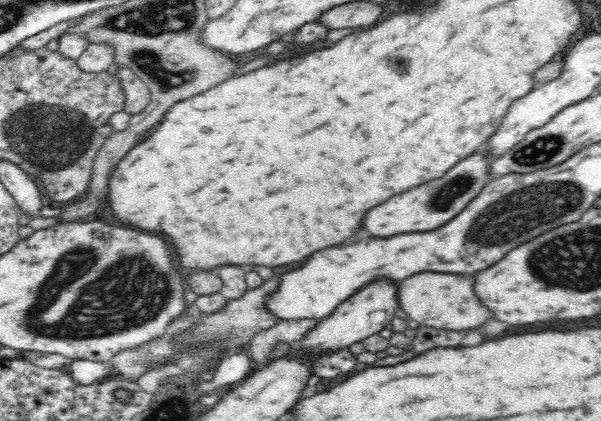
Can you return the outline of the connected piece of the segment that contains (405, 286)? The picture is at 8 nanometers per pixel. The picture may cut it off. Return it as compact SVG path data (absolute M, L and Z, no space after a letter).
M424 272L416 274L408 280L402 280L395 292L399 306L407 314L408 320L416 320L418 324L444 328L444 330L466 330L478 328L482 322L490 320L492 314L476 300L472 294L472 280L464 280L460 276Z

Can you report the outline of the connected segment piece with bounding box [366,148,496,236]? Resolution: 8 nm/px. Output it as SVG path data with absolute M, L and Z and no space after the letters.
M480 151L472 153L458 164L455 164L444 176L436 180L430 180L426 184L420 184L400 196L394 196L380 208L374 208L368 214L366 220L366 230L374 236L394 236L394 234L404 234L404 232L428 232L438 226L448 224L452 218L456 218L476 198L480 192L488 186L488 182L495 178L492 172L492 162L496 158L490 157Z

